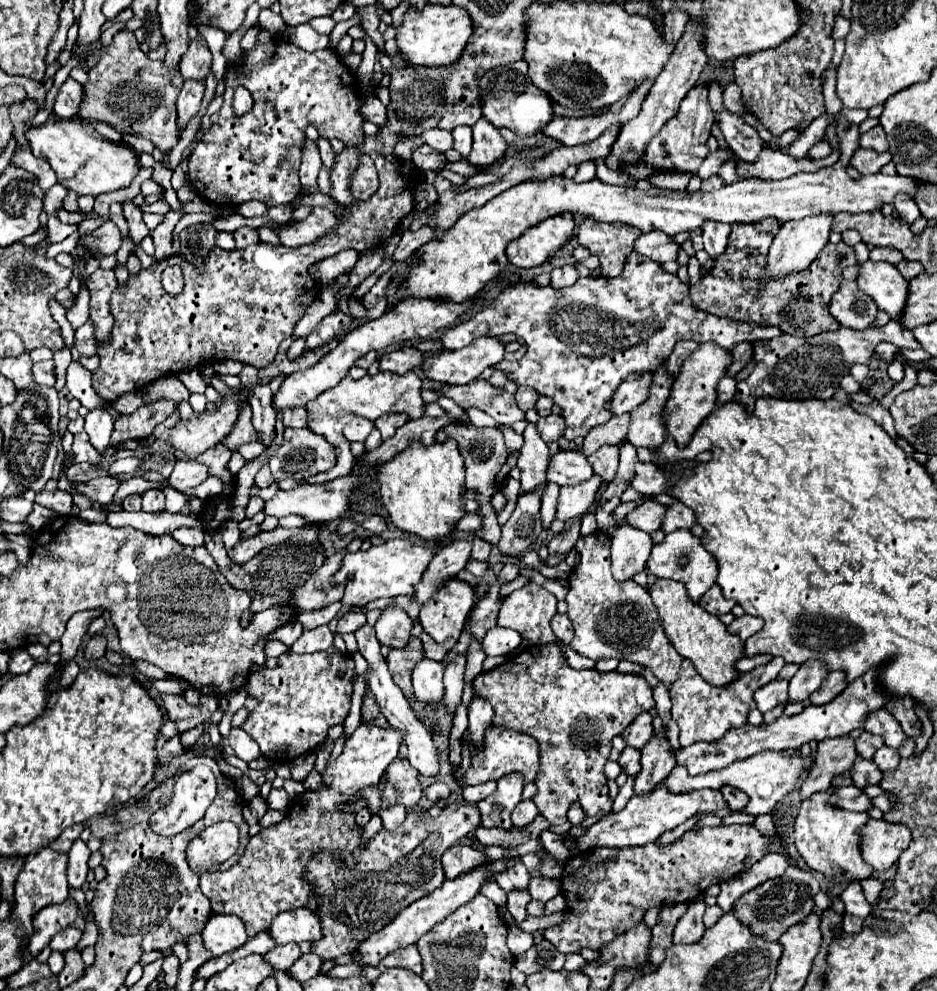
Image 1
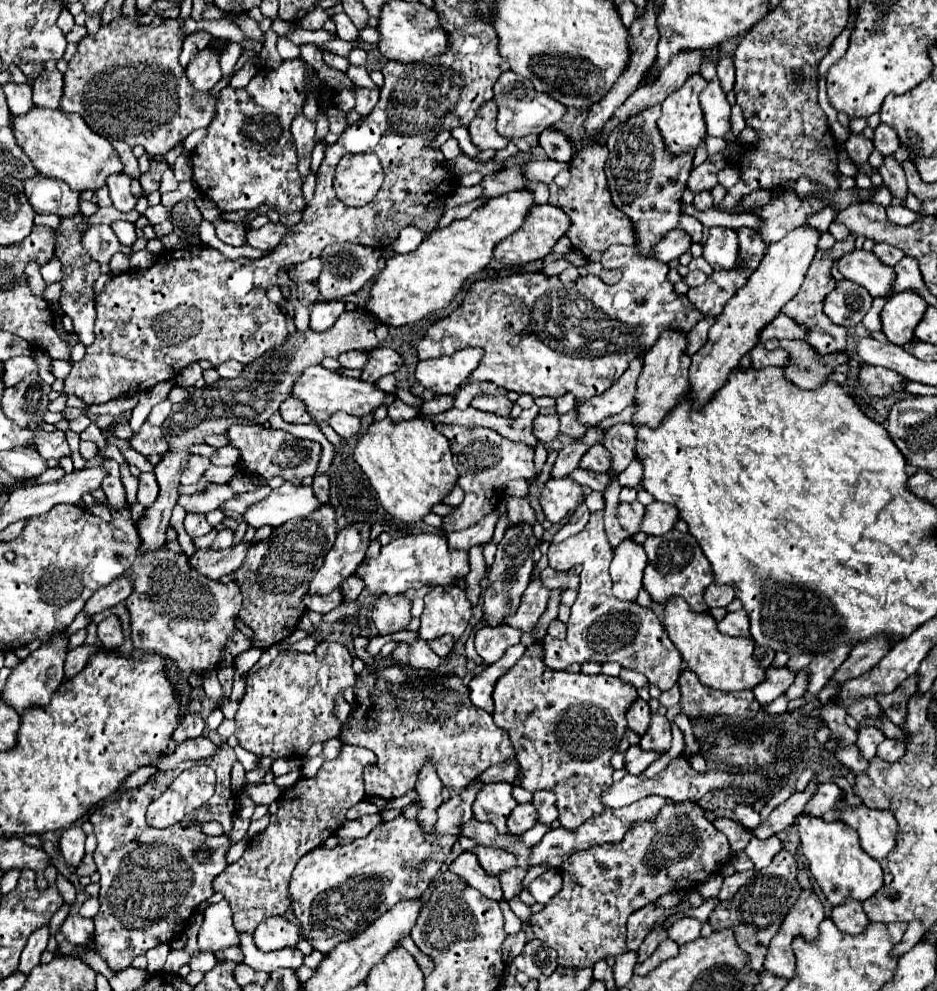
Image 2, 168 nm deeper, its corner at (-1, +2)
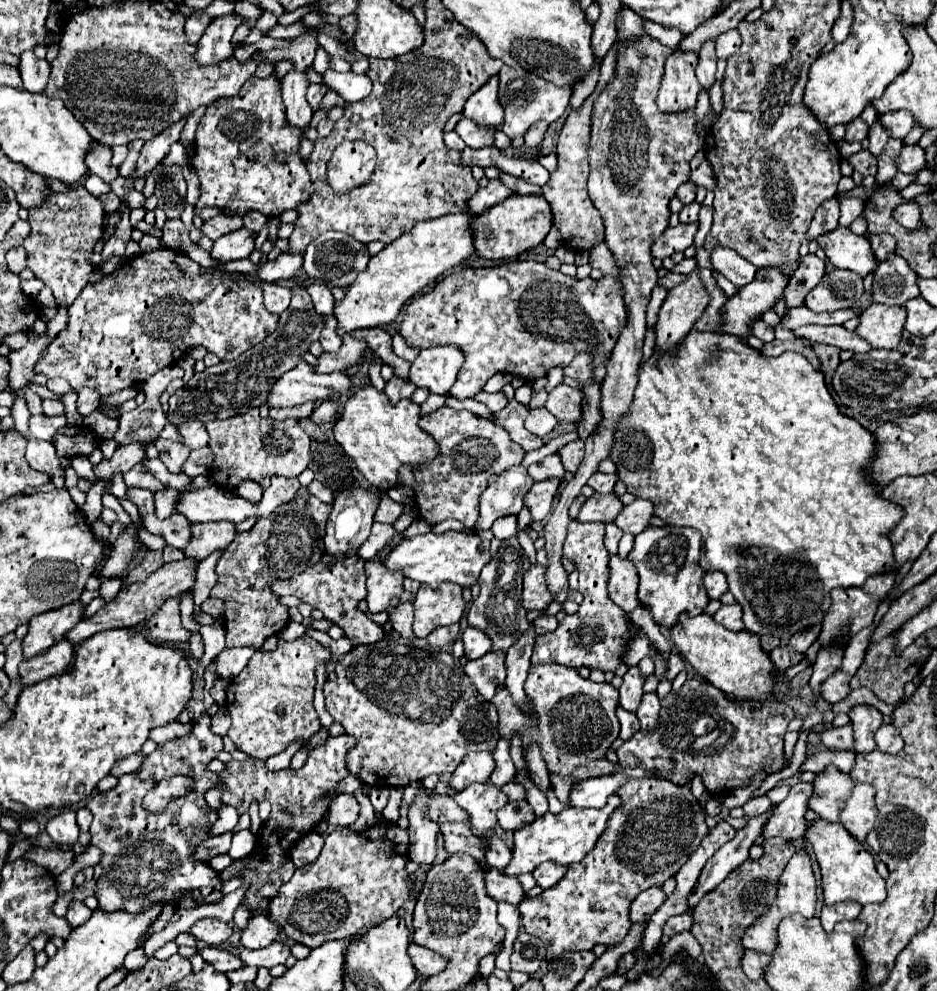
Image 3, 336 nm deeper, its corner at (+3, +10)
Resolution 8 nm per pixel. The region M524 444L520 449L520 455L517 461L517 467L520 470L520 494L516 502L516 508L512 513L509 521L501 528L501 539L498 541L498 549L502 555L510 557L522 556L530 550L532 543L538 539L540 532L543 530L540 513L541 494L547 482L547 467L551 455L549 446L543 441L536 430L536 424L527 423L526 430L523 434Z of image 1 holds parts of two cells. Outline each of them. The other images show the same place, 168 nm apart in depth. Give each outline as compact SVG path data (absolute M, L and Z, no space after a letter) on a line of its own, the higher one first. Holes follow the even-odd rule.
M527 423L523 434L524 444L520 449L517 467L520 470L520 494L534 492L547 482L547 467L551 455L549 446L536 430L536 424Z
M545 485L534 492L518 496L516 508L501 528L498 549L502 555L522 556L530 550L543 530L540 513L541 494Z

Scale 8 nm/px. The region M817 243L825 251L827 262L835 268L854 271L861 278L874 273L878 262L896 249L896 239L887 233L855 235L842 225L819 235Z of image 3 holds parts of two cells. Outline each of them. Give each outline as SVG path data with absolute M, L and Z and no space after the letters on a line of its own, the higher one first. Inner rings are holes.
M842 225L829 233L819 235L817 243L825 251L826 261L835 268L854 271L864 278L874 273L878 267L868 236L855 235L851 229Z
M887 233L867 234L867 236L870 241L871 252L878 262L885 260L896 249L896 239Z

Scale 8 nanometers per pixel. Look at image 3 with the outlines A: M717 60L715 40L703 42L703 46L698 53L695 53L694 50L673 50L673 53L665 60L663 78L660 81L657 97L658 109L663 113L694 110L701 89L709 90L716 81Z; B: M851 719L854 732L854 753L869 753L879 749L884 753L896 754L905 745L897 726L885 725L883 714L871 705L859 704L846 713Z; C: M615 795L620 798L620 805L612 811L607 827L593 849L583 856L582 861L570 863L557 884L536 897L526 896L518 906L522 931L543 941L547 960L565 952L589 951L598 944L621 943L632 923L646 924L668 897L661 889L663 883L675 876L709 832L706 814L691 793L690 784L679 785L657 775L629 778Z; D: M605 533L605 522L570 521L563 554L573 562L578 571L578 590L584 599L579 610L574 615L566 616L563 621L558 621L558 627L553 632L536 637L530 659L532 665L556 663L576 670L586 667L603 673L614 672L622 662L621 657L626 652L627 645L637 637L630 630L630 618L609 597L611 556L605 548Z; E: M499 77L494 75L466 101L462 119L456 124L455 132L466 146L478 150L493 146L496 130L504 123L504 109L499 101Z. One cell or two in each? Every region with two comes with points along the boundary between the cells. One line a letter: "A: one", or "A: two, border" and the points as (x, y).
A: two, border (698, 53), (694, 73), (701, 88)
B: two, border (884, 724), (873, 735), (878, 748)
C: two, border (660, 886), (656, 885), (646, 888), (630, 903), (629, 919), (632, 922)
D: one
E: two, border (464, 116), (479, 124), (491, 126), (495, 130)

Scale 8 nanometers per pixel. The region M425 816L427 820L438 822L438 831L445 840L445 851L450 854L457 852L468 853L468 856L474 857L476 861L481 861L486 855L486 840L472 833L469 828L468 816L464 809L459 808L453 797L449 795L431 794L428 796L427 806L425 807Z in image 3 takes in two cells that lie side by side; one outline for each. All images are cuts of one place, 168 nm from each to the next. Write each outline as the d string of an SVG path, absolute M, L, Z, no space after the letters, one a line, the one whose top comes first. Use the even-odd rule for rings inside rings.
M431 794L425 807L427 820L434 822L468 822L467 813L449 795Z
M438 822L438 831L445 840L445 851L450 854L457 852L468 853L468 856L474 857L476 861L481 861L486 855L486 840L472 833L466 822Z

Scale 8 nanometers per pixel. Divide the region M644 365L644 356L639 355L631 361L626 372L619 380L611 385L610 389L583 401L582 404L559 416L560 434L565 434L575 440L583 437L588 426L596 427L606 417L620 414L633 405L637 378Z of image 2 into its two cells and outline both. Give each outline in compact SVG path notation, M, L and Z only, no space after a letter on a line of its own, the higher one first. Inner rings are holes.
M644 356L635 357L626 372L615 381L614 385L611 385L610 389L578 404L578 421L583 422L584 425L596 427L606 417L620 414L631 407L634 403L637 378L643 365Z
M575 406L566 415L559 416L559 421L560 434L565 434L575 440L583 437L588 428L588 425L578 421L578 406Z

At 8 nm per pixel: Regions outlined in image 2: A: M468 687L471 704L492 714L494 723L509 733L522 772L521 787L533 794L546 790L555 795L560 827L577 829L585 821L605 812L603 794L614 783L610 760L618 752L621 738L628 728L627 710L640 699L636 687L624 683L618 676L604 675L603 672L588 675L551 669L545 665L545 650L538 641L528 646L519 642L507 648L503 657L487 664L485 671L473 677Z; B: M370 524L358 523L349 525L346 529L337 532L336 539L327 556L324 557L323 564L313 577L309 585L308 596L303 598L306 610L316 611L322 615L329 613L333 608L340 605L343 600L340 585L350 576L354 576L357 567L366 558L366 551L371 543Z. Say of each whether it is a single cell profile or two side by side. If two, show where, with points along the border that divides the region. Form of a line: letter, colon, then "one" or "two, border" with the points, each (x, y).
A: two, border (526, 646), (524, 652), (515, 663), (496, 679), (491, 693), (493, 702), (492, 714)
B: two, border (339, 588), (335, 588), (324, 595), (308, 594)

